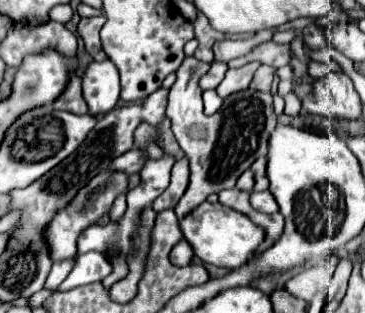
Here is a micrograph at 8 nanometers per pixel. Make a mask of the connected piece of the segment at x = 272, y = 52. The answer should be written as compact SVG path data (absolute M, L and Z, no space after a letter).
M263 42L259 46L255 46L251 52L247 52L241 58L231 60L227 66L229 68L239 68L245 66L253 60L259 60L263 64L269 64L273 68L281 68L289 62L289 44L275 44L275 42Z

